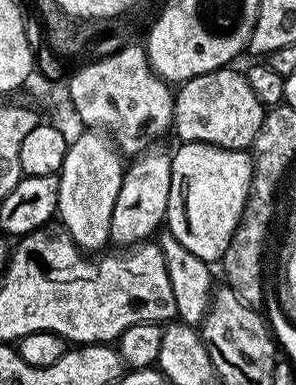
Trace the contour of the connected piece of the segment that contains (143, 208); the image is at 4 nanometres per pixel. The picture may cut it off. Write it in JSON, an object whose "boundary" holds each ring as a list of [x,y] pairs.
{"boundary":[[[160,148],[145,150],[133,161],[136,163],[133,166],[131,163],[124,171],[122,188],[118,188],[118,200],[114,200],[114,216],[110,220],[111,241],[117,242],[117,247],[131,248],[149,241],[168,217],[172,159],[167,149],[165,151],[156,149]]]}

